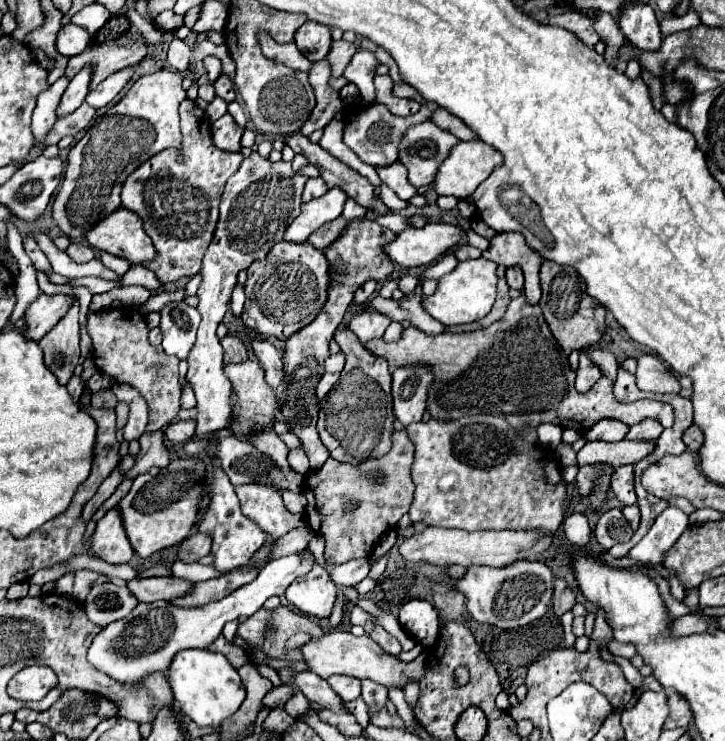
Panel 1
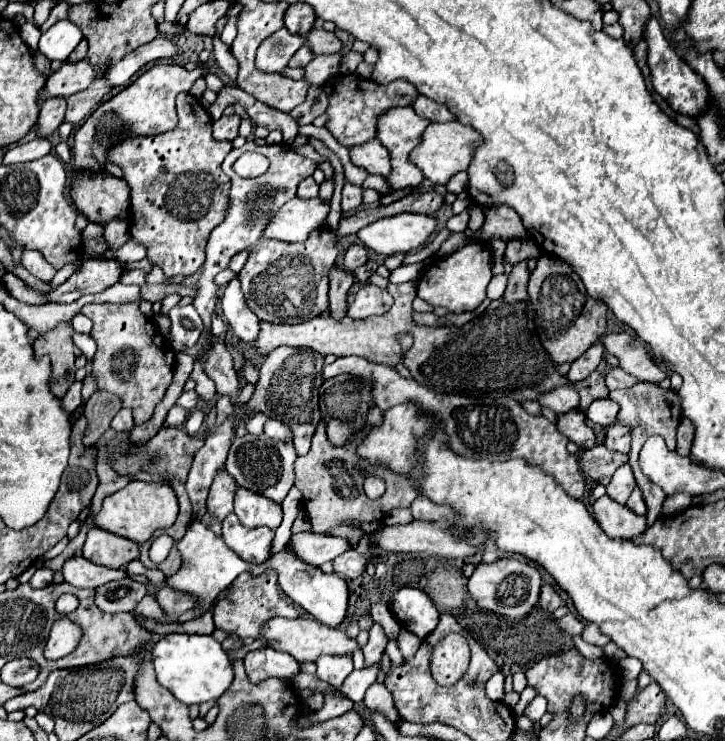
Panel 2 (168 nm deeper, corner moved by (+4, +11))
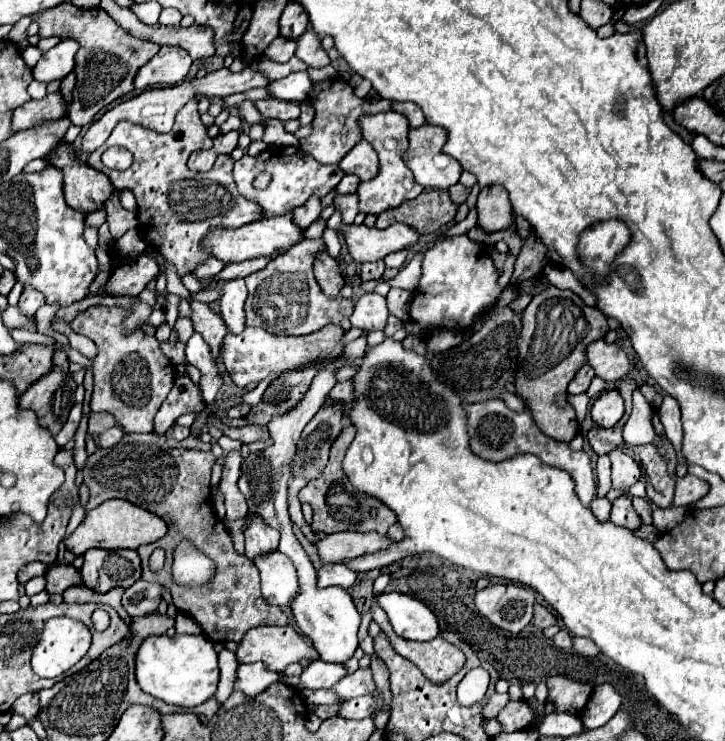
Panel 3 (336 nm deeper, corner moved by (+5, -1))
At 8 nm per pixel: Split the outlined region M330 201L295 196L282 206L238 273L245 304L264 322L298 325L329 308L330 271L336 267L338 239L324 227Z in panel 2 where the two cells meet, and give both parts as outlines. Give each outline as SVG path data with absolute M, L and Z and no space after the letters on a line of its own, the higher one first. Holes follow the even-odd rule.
M295 196L270 220L263 238L290 243L305 242L310 232L324 227L324 220L330 212L330 204L330 201L324 201L321 196L309 199Z
M325 227L310 232L308 239L301 243L283 242L271 238L260 239L252 249L242 271L238 273L245 304L264 322L273 324L298 325L320 316L329 308L330 271L336 267L339 248L338 239Z

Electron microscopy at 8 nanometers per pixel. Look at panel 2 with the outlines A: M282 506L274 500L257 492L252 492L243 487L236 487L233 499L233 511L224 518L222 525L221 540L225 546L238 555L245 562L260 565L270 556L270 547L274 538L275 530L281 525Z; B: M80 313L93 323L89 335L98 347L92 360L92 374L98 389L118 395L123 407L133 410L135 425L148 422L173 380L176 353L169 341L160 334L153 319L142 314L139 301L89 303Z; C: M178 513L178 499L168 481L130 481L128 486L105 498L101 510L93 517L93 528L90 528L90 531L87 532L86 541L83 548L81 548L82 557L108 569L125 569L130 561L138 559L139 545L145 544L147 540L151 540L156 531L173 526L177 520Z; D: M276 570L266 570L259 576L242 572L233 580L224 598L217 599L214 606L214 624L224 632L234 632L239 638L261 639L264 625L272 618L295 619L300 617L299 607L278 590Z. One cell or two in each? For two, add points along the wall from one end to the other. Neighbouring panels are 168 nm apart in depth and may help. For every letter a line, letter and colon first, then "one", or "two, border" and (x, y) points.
A: two, border (233, 510), (244, 525), (248, 527), (265, 525), (273, 531)
B: one
C: two, border (94, 526), (99, 526), (117, 535), (131, 539), (138, 545)
D: one

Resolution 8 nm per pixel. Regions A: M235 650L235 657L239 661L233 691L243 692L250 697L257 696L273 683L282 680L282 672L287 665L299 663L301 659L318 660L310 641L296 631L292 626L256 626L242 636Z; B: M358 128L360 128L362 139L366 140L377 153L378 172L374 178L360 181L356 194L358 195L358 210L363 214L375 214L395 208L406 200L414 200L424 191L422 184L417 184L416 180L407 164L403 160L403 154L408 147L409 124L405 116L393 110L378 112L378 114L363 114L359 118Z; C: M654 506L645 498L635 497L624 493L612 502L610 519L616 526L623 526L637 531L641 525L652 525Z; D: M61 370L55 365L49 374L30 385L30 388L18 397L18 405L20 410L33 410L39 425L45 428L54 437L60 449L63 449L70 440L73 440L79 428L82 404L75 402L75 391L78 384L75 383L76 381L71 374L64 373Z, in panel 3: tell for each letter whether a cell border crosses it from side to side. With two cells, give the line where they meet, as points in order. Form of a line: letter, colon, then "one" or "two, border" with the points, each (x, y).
A: two, border (239, 663), (260, 661), (269, 670), (281, 673)
B: one
C: two, border (632, 498), (632, 508), (640, 517), (642, 524)
D: two, border (75, 402), (66, 420), (55, 437)

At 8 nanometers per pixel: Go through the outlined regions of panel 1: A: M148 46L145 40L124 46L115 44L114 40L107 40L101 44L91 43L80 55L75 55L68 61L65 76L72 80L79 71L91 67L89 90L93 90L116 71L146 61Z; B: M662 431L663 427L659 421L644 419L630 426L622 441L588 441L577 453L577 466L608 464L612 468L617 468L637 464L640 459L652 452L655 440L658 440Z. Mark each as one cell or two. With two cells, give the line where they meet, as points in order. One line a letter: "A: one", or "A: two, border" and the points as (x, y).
A: one
B: two, border (625, 439), (640, 440), (654, 440)

